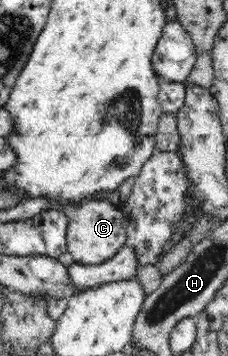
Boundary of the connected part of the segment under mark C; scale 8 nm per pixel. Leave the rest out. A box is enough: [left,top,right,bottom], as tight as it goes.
[66,199,126,263]

